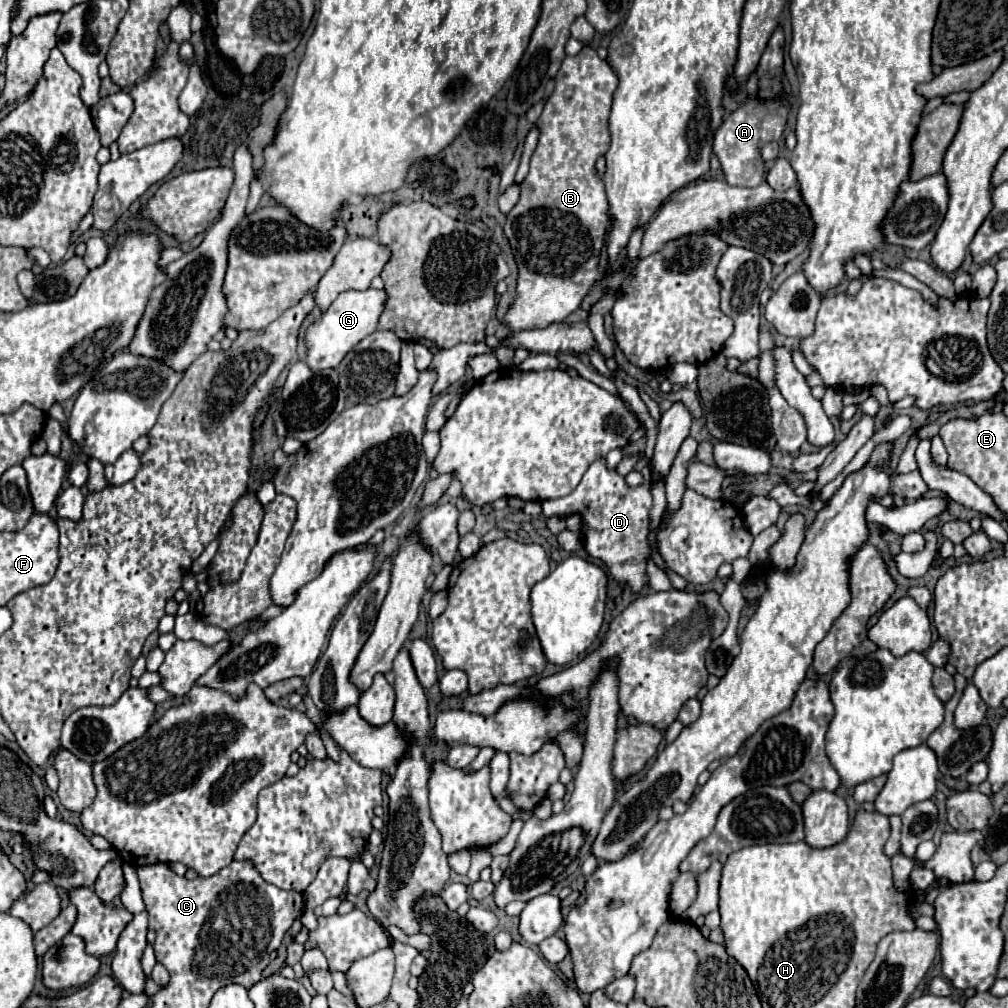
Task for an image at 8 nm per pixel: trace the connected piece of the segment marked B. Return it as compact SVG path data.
M584 47L578 55L564 57L556 75L556 89L546 101L544 111L536 123L540 127L538 147L532 153L530 171L522 181L520 199L508 213L504 225L504 235L510 241L518 265L516 297L504 313L504 323L514 333L526 329L544 329L550 323L564 321L580 307L590 285L600 277L598 263L602 257L604 233L608 225L608 199L602 187L602 179L596 177L594 163L610 147L608 115L616 87L616 71L604 59L600 59L592 47Z

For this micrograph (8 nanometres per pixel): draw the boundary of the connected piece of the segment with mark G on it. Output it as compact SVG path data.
M374 287L366 291L346 291L338 295L338 299L328 307L328 311L324 311L320 319L306 331L306 347L308 347L306 355L310 367L314 367L314 371L322 367L336 367L352 347L356 347L366 335L376 331L378 319L386 309L386 301L388 301L386 289Z

